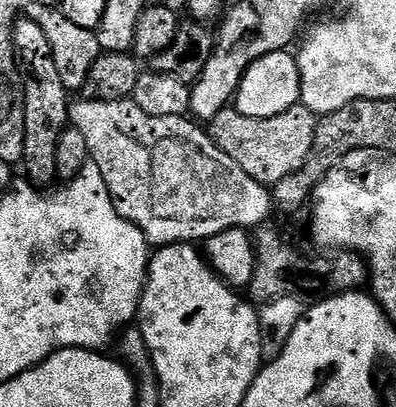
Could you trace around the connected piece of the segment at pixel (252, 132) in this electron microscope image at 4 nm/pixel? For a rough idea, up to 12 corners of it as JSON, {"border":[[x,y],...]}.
{"border":[[304,105],[279,117],[235,109],[208,120],[227,157],[276,185],[303,169],[318,116]]}

